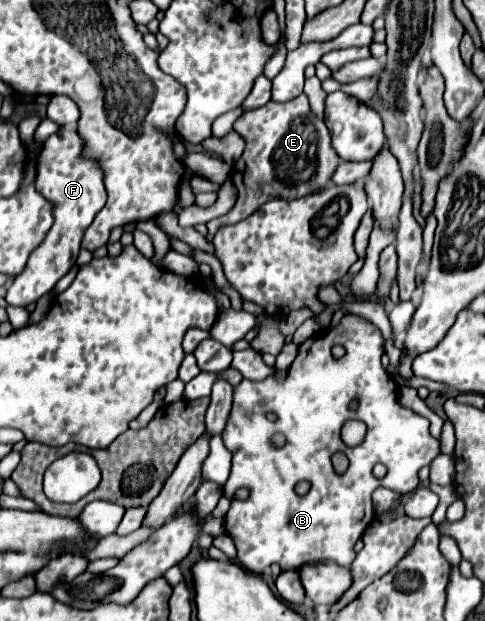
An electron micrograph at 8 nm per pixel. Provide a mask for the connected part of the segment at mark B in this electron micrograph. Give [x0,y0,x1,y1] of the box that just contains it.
[223,314,441,574]

